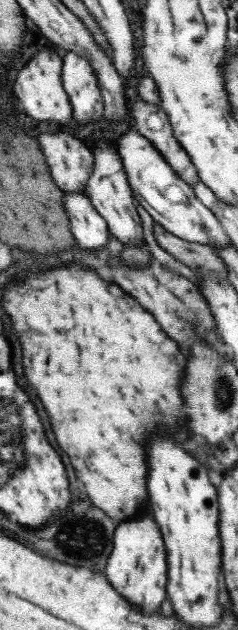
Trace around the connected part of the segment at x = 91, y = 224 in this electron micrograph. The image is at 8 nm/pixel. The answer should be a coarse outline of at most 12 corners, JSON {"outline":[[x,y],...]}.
{"outline":[[66,192],[65,209],[82,249],[110,241],[108,222],[84,192]]}

